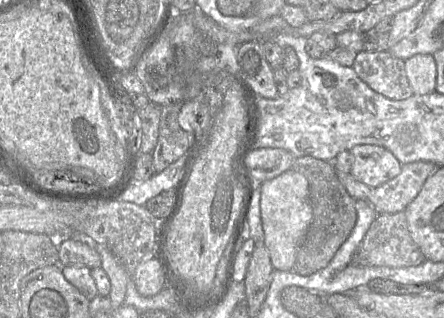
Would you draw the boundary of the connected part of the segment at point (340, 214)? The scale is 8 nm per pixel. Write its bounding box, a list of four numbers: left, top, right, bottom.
[291,156,357,275]

